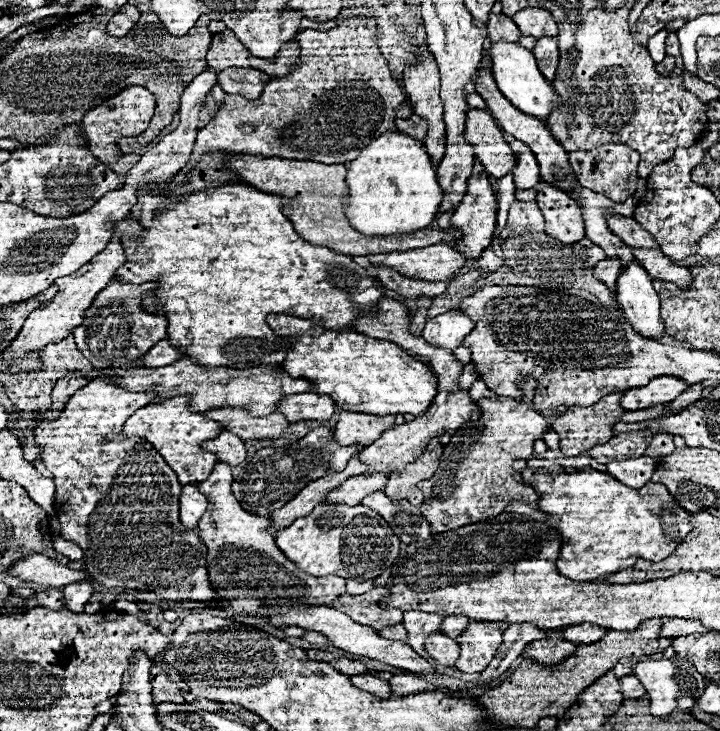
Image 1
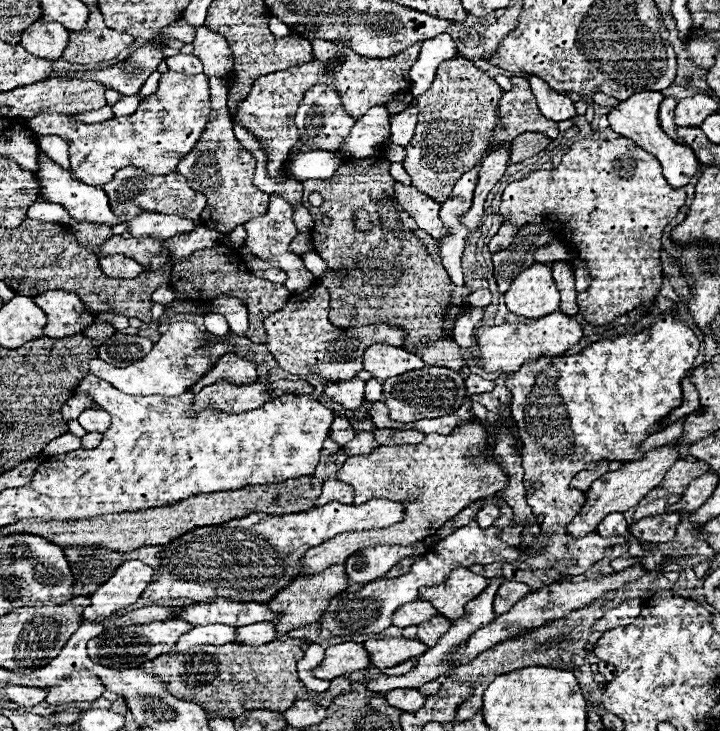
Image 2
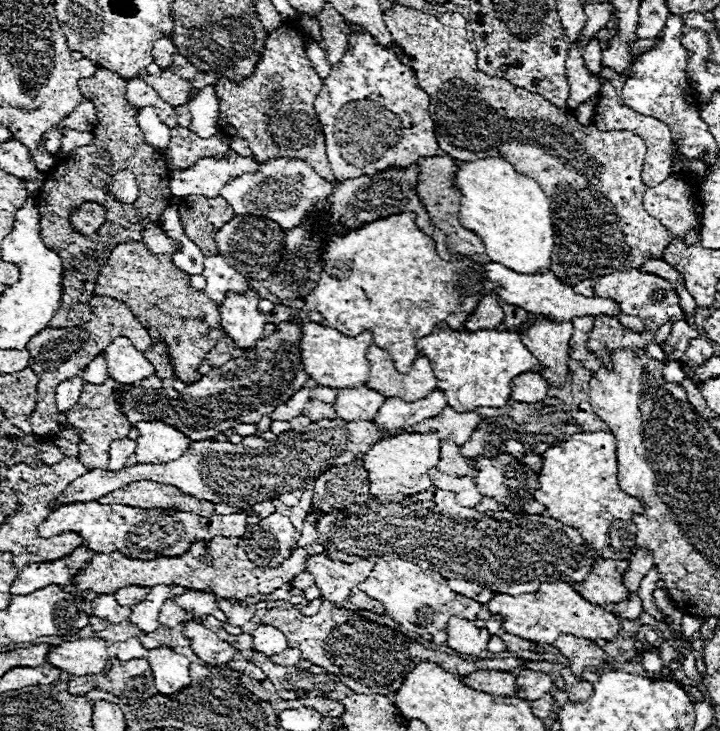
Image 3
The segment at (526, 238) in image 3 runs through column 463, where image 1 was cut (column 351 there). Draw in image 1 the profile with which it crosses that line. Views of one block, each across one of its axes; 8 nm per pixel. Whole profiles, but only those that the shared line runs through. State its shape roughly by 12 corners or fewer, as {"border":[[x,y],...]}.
{"border":[[384,132],[348,164],[350,224],[370,236],[434,222],[426,146]]}

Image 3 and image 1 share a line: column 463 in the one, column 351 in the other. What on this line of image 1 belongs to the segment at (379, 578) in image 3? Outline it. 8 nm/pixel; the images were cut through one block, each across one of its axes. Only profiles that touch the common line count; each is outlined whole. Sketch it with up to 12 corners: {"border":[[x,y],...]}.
{"border":[[232,466],[198,484],[206,568],[230,614],[332,606],[376,630],[402,622],[340,576],[310,576],[230,494]]}

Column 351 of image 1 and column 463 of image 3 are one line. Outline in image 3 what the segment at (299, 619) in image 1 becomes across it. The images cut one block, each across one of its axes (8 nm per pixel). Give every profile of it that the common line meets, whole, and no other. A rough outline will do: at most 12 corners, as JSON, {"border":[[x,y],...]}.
{"border":[[452,616],[448,646],[470,656],[486,650],[490,632]]}

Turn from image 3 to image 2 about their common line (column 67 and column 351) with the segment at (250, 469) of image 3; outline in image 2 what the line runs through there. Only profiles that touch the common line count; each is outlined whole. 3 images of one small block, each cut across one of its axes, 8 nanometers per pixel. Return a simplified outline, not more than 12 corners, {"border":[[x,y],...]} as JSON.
{"border":[[340,480],[324,484],[316,506],[352,504],[354,490]]}

